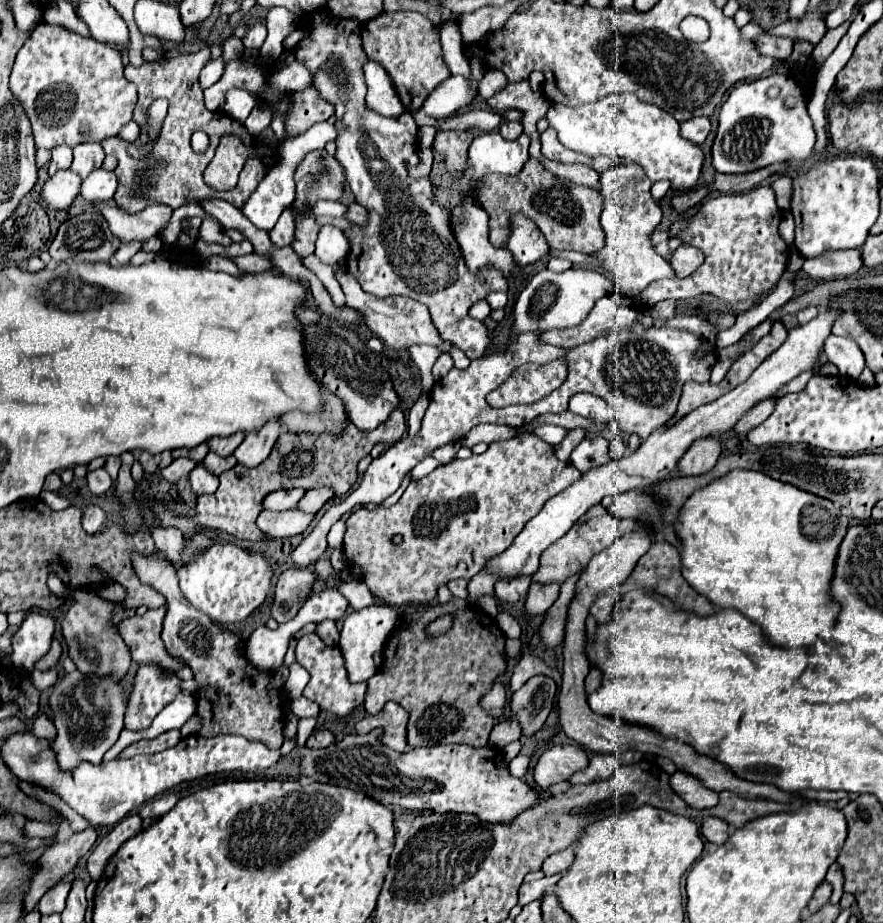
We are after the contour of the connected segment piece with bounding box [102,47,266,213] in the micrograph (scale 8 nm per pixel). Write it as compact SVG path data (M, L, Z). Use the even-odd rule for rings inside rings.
M204 47L196 53L188 53L188 55L178 55L178 57L170 57L164 63L144 63L140 67L132 67L126 65L124 75L128 81L132 81L138 87L138 103L134 107L134 121L142 127L140 139L132 145L138 145L144 141L146 137L146 109L148 105L156 99L156 97L164 97L168 99L170 107L168 107L168 115L160 133L160 139L156 141L152 153L148 157L144 157L142 161L132 159L126 149L130 147L130 143L122 141L120 137L110 137L106 141L102 141L102 147L108 155L118 157L118 167L116 167L116 175L118 175L118 191L114 195L114 201L118 207L126 207L126 211L134 213L134 211L142 211L148 205L154 203L162 203L162 205L170 205L172 209L186 205L188 201L192 203L200 203L206 197L218 197L222 201L232 203L234 207L242 207L242 203L246 203L246 199L252 195L252 191L258 187L258 183L264 179L266 175L266 167L258 161L258 159L248 159L240 179L236 183L234 189L230 191L216 191L210 189L202 175L204 169L208 167L208 163L214 157L216 145L220 141L222 135L228 133L240 133L242 139L246 139L246 143L250 143L250 133L246 131L246 127L240 121L230 119L224 113L210 113L204 107L204 95L198 83L198 75L202 71L202 67L210 61L210 49ZM194 131L204 131L210 139L210 145L204 153L194 153L190 147L190 137Z

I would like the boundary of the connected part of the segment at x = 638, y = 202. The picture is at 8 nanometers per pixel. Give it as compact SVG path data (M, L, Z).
M618 163L600 175L600 185L606 199L600 221L606 231L606 247L594 253L598 259L596 267L604 269L622 291L632 291L634 295L642 293L656 279L674 277L672 267L654 251L650 241L650 235L662 219L662 209L650 195L652 181L646 177L644 169L636 163Z

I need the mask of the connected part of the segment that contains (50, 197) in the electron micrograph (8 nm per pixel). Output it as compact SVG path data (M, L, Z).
M62 169L50 177L42 189L42 197L50 209L66 209L78 195L82 177L72 169Z

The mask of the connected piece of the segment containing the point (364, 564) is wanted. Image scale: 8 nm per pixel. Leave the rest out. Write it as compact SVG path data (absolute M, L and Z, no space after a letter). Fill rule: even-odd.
M524 433L524 435L518 435L518 437L512 437L508 441L498 441L498 443L490 443L488 451L482 453L482 455L472 455L468 459L456 459L456 461L450 461L442 467L438 467L438 471L432 471L428 477L420 479L420 481L412 481L408 485L408 489L404 491L404 495L400 497L400 501L388 509L384 507L378 507L374 511L368 511L368 509L360 509L356 513L352 513L346 521L346 557L348 557L348 565L358 565L362 567L364 571L364 583L368 585L370 593L384 599L388 605L410 605L410 603L430 603L434 597L436 597L436 587L440 583L448 583L452 579L470 579L474 577L484 565L488 559L500 555L504 549L507 549L515 539L515 537L522 531L524 525L539 513L548 499L558 494L558 491L564 491L574 479L578 479L580 471L574 471L574 467L570 467L570 463L562 463L558 459L554 459L554 447L544 443L542 439L530 435L530 433ZM394 535L402 535L402 543L400 545L394 545L392 543L392 537Z

